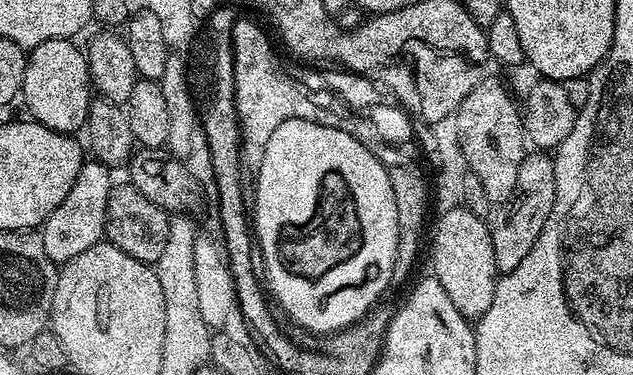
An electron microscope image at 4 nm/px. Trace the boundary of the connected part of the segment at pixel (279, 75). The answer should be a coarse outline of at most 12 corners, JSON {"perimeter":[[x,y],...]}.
{"perimeter":[[254,20],[232,30],[242,167],[257,177],[295,83]]}

